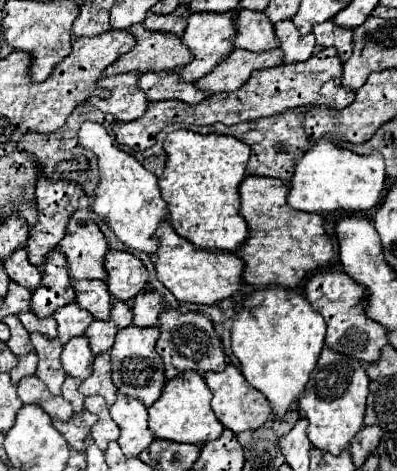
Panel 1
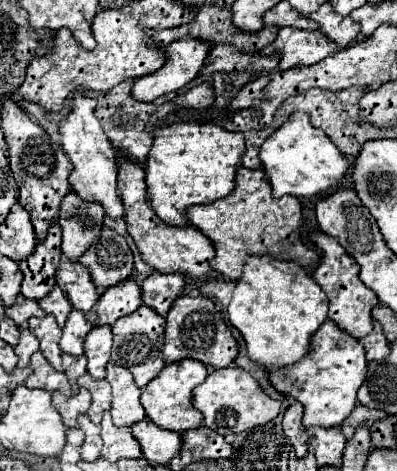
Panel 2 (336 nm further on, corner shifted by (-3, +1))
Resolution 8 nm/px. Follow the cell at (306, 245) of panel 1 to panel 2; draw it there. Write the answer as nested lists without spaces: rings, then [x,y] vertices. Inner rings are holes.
[[[239,166],[235,190],[211,204],[189,206],[189,220],[213,242],[217,254],[211,260],[211,268],[229,280],[237,280],[241,276],[241,268],[251,256],[293,260],[299,266],[319,264],[319,254],[301,240],[299,230],[303,224],[303,210],[299,200],[295,196],[273,198],[271,184],[267,184],[263,170],[247,170]]]

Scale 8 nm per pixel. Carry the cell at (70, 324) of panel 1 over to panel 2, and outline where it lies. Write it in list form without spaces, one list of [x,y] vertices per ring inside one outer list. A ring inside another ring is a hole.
[[[57,286],[53,288],[53,292],[51,292],[47,298],[39,300],[39,306],[41,306],[47,314],[53,314],[53,316],[57,318],[59,328],[65,326],[65,320],[67,320],[67,316],[69,316],[71,310],[73,310],[71,302],[67,300],[67,296],[65,296]]]

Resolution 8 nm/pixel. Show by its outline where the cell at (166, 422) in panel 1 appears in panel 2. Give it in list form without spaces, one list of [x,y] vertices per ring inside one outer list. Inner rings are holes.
[[[185,358],[173,364],[167,364],[143,390],[141,390],[141,404],[147,412],[147,418],[153,420],[159,428],[173,430],[173,432],[187,432],[191,428],[203,426],[201,412],[191,404],[191,392],[197,384],[201,384],[207,378],[209,370],[205,364],[199,364],[197,360]]]

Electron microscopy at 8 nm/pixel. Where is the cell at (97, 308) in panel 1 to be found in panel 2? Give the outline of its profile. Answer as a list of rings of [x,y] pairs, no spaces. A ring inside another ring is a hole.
[[[65,260],[65,262],[61,262],[55,278],[57,278],[57,286],[65,292],[65,296],[69,298],[69,302],[73,304],[75,310],[89,312],[97,304],[97,300],[99,300],[97,288],[95,288],[87,268],[83,268],[83,264]]]

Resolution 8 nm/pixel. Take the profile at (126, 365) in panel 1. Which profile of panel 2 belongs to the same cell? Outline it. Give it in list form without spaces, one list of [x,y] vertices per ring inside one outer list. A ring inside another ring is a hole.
[[[139,306],[133,314],[119,318],[113,324],[113,354],[111,360],[123,368],[127,368],[133,374],[133,380],[139,388],[145,388],[147,382],[151,382],[165,366],[161,356],[163,346],[163,334],[165,334],[165,318],[159,316],[149,306]]]

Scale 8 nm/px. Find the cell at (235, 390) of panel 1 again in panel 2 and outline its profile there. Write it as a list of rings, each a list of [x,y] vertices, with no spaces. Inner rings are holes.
[[[237,366],[213,370],[205,378],[205,382],[201,382],[193,390],[193,406],[203,414],[205,426],[223,436],[231,436],[255,426],[263,426],[271,422],[281,410],[281,402],[267,396],[259,386],[259,382],[247,370]]]

